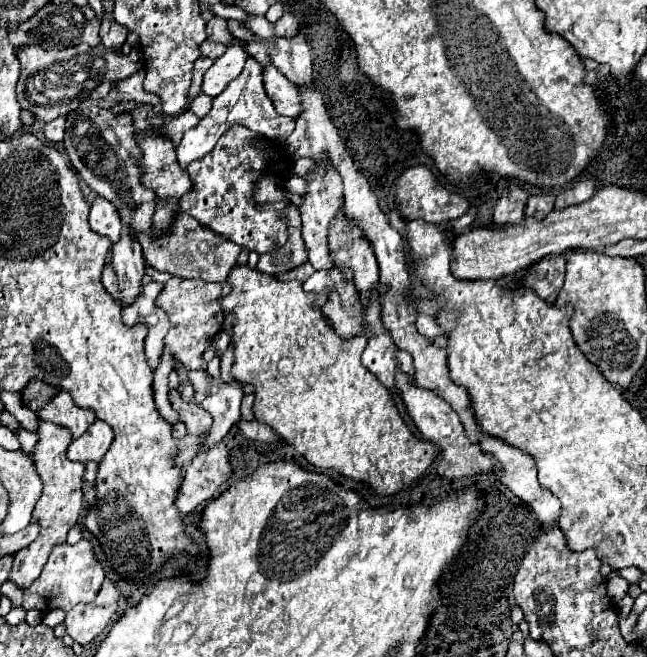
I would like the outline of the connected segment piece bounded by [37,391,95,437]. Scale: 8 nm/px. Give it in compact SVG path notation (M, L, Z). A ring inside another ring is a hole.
M59 391L47 405L37 409L37 417L67 427L73 437L81 437L95 421L95 413L77 407L67 391Z

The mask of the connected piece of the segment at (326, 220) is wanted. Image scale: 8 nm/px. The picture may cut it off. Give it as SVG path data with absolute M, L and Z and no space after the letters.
M315 163L315 177L311 181L307 181L309 187L309 195L305 195L303 199L303 207L301 207L301 219L303 219L303 239L309 251L309 263L319 271L319 269L333 269L333 257L329 251L329 225L331 221L337 217L337 213L343 207L343 183L339 179L339 173L333 167L325 167L325 165L317 165Z

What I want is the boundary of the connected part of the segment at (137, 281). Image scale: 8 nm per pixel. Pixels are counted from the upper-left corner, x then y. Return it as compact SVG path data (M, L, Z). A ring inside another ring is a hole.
M123 235L121 241L113 245L111 255L113 255L111 263L119 277L119 289L121 289L119 301L123 307L129 307L141 295L145 277L145 259L141 245L129 235Z

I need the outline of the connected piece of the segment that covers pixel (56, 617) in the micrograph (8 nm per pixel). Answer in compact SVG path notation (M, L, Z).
M51 609L51 611L47 611L47 613L45 613L43 623L45 623L47 627L57 627L57 625L61 625L61 623L63 623L63 619L65 619L65 611Z

